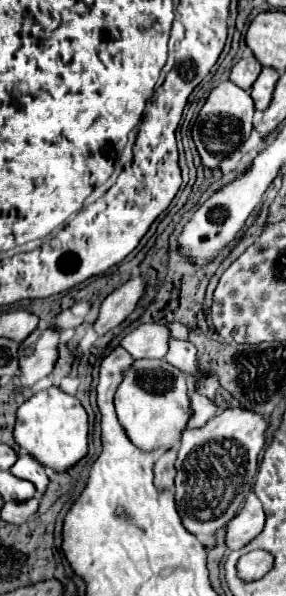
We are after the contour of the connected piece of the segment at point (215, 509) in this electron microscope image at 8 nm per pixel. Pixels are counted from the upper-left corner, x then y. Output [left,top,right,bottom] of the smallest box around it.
[176,409,268,547]

